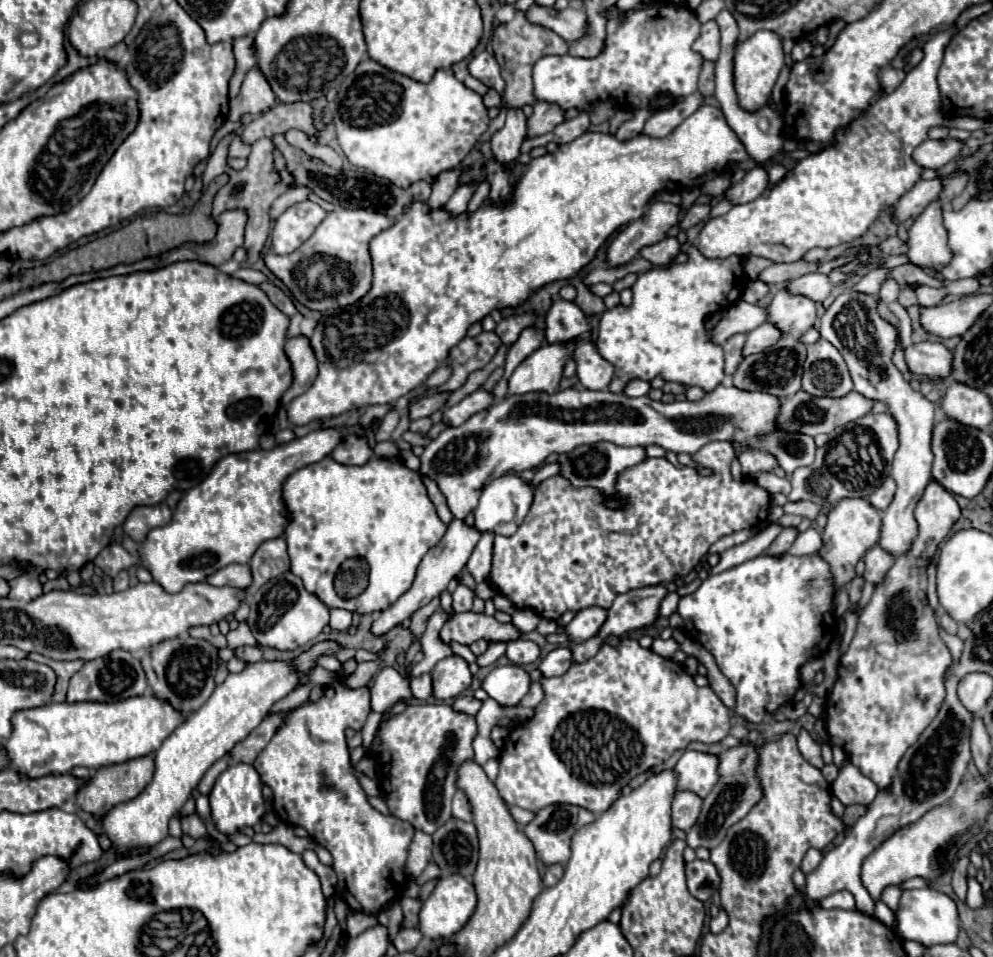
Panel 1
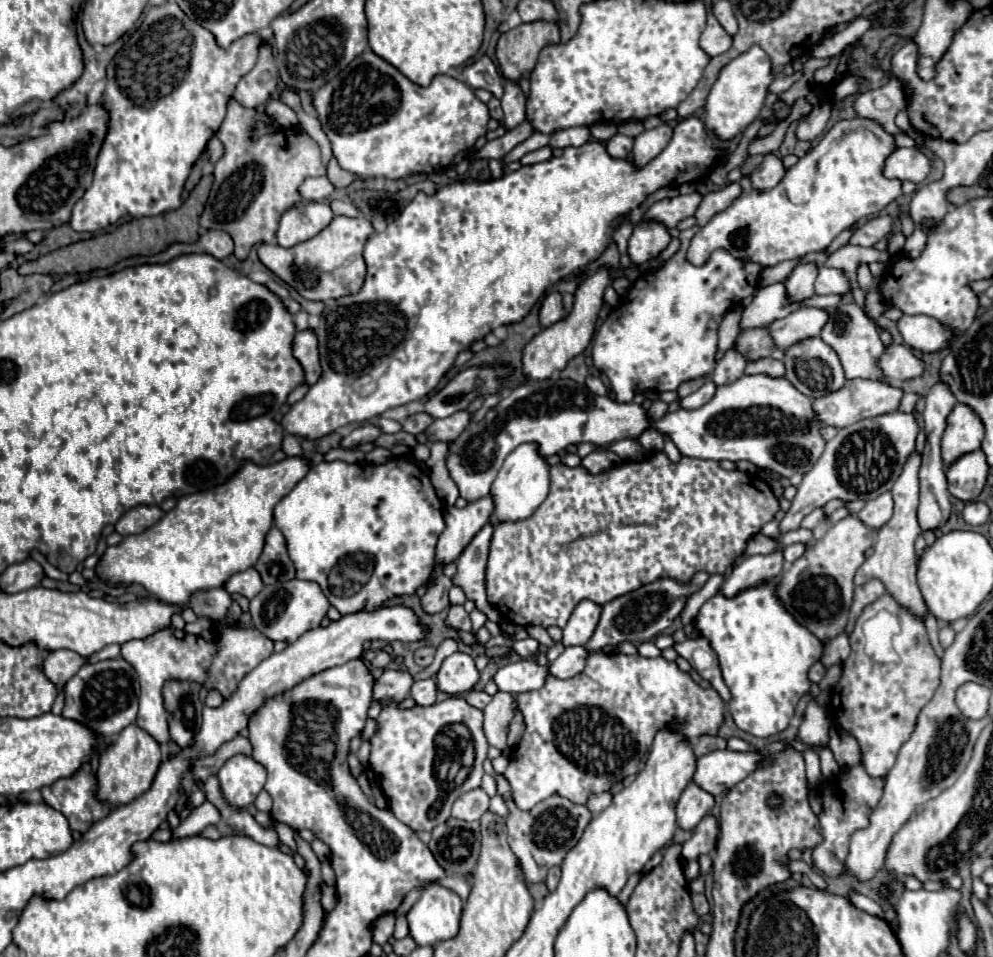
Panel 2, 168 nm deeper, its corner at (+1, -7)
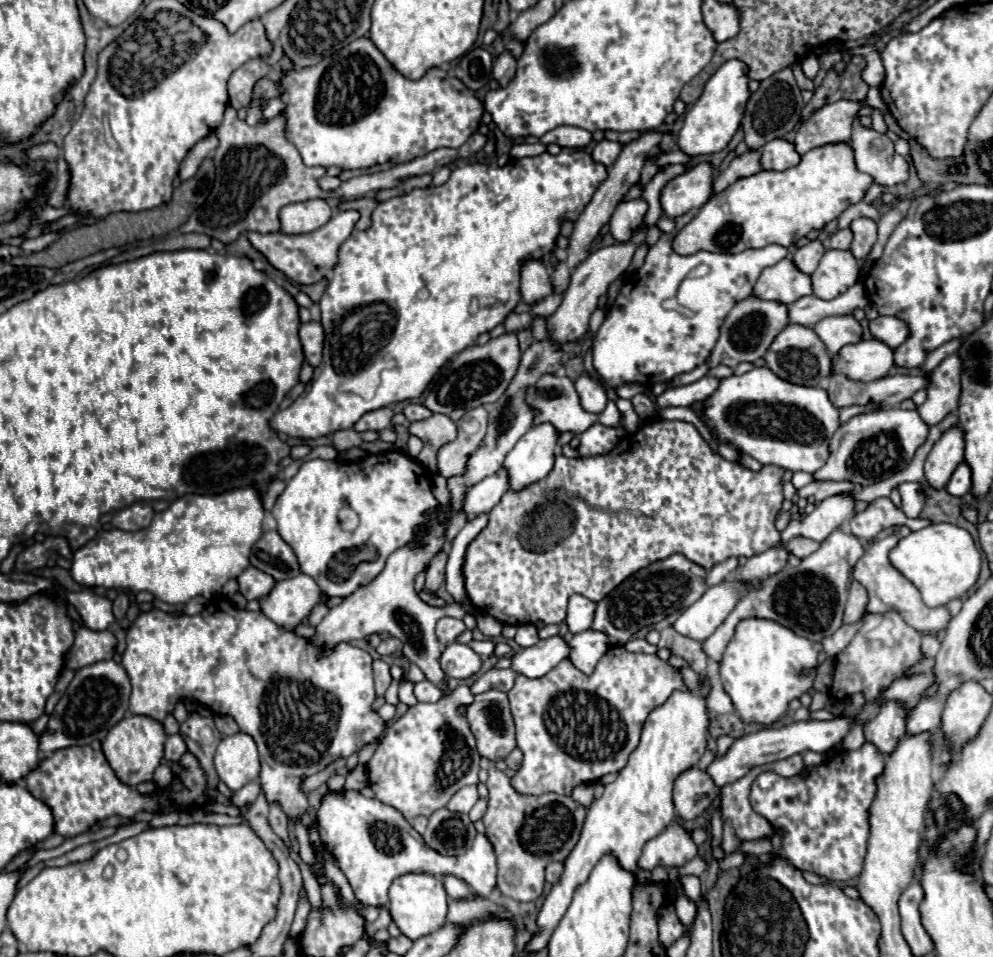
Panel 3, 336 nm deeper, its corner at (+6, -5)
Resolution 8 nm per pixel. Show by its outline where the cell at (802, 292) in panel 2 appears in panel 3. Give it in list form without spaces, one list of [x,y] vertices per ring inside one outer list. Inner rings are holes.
[[[814,239],[814,241],[808,241],[804,247],[798,247],[798,251],[794,253],[792,261],[796,263],[796,267],[800,271],[804,271],[806,275],[812,275],[816,271],[816,265],[820,263],[820,257],[826,253],[822,241]]]

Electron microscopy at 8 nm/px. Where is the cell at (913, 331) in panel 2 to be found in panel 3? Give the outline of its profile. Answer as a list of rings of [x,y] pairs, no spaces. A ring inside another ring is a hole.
[[[876,317],[870,321],[868,329],[870,329],[870,335],[874,339],[886,343],[892,349],[896,349],[908,337],[906,323],[896,319],[896,317]]]

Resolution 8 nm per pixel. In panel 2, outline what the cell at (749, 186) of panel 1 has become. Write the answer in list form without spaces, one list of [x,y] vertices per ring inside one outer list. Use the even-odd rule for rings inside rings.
[[[767,155],[765,161],[751,173],[751,187],[755,191],[769,191],[773,189],[785,175],[783,163],[775,155]]]

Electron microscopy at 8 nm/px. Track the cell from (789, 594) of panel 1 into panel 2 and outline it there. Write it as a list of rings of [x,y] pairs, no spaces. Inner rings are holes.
[[[777,581],[761,583],[761,587],[747,587],[735,597],[725,597],[719,591],[701,607],[695,617],[697,631],[711,643],[719,657],[725,685],[731,691],[731,703],[727,705],[729,713],[741,731],[747,731],[755,737],[781,733],[789,725],[789,719],[795,715],[795,705],[811,687],[807,671],[815,661],[821,659],[823,653],[823,643],[807,627],[801,627],[801,623],[797,623],[797,619],[793,619],[793,615],[789,615],[781,603],[777,603],[777,591],[773,591],[773,587],[777,587]]]

